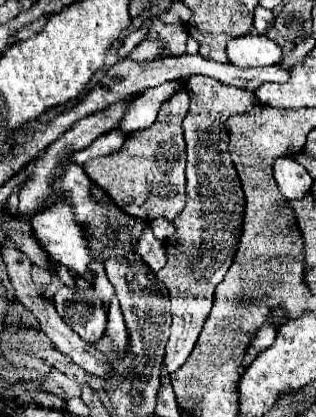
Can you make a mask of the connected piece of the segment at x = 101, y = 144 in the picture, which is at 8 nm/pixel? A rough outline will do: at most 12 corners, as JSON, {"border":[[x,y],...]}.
{"border":[[113,130],[99,136],[71,160],[83,166],[85,160],[119,150],[125,134]]}

